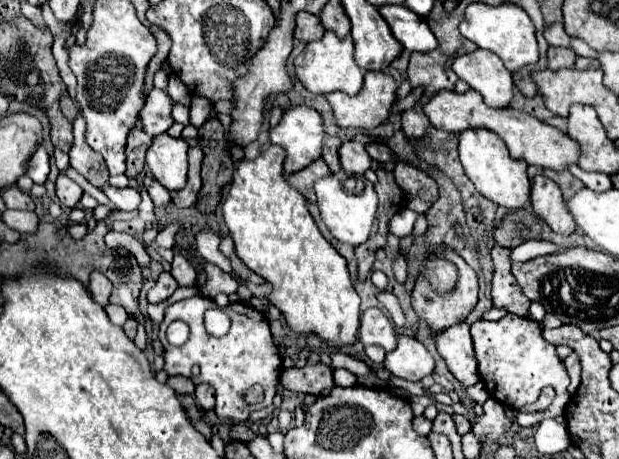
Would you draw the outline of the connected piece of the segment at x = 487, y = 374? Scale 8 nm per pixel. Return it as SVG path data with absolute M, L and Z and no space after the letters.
M506 315L500 321L476 321L474 327L470 327L470 335L474 341L474 351L478 359L478 371L484 379L486 391L490 397L500 401L502 405L510 409L520 409L528 403L534 403L542 391L544 385L552 385L556 391L556 397L552 405L546 411L540 413L518 413L516 421L522 427L532 427L538 425L546 417L558 417L564 415L564 409L570 401L568 395L568 385L570 377L566 373L564 363L556 355L556 349L552 343L544 341L542 337L542 325L526 319L526 317L516 317L516 315Z

